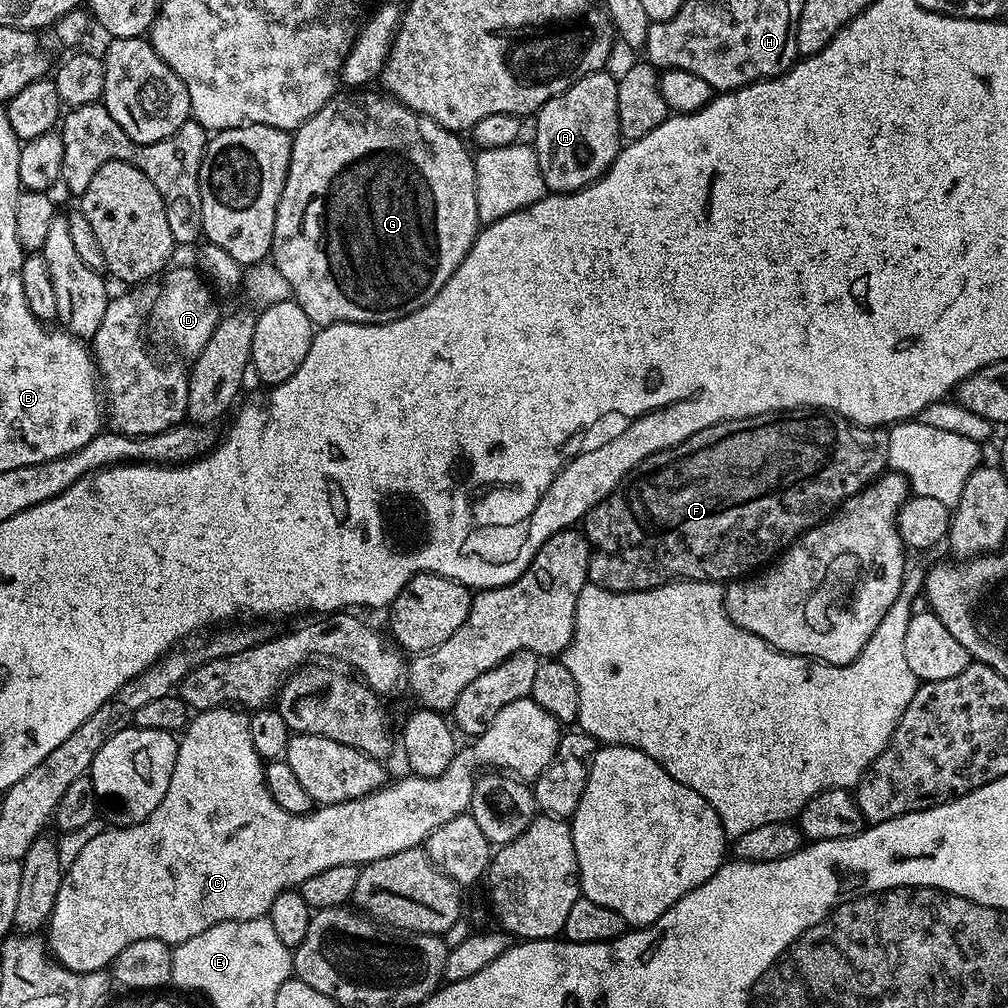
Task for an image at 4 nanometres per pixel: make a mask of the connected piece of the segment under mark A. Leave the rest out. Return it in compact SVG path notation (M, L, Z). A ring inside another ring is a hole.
M608 70L588 72L573 80L572 85L562 94L547 100L535 113L536 157L542 170L544 187L549 193L576 192L599 180L616 161L616 155L622 147L622 137L618 126L618 86L617 77L611 76Z

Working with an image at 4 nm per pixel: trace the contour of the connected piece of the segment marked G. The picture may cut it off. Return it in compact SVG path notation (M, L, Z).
M348 90L345 96L333 96L325 102L322 110L318 110L305 124L295 129L290 166L276 207L270 262L280 271L282 278L286 278L286 282L292 287L292 296L296 303L302 306L306 318L310 318L316 326L385 324L424 308L426 302L430 302L430 298L434 298L438 290L442 290L450 274L454 274L454 270L466 258L482 224L476 205L474 156L473 153L468 153L467 146L460 141L461 137L457 133L449 132L429 116L410 110L395 96L368 91L372 90Z

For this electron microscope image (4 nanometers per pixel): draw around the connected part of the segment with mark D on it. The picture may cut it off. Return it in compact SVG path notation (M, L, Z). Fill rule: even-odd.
M174 266L165 273L165 285L157 291L152 309L152 318L160 322L165 334L189 356L195 356L205 348L220 321L215 295L201 273L192 268Z

